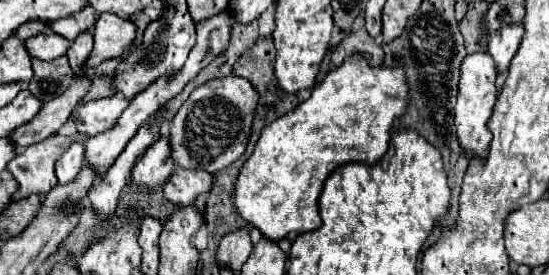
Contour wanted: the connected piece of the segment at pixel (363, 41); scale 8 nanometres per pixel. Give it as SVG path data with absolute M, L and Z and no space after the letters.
M356 30L356 32L350 32L344 42L332 52L330 60L334 66L340 66L344 62L346 56L352 56L352 54L362 54L370 66L382 66L382 60L384 60L384 50L382 46L364 30Z

